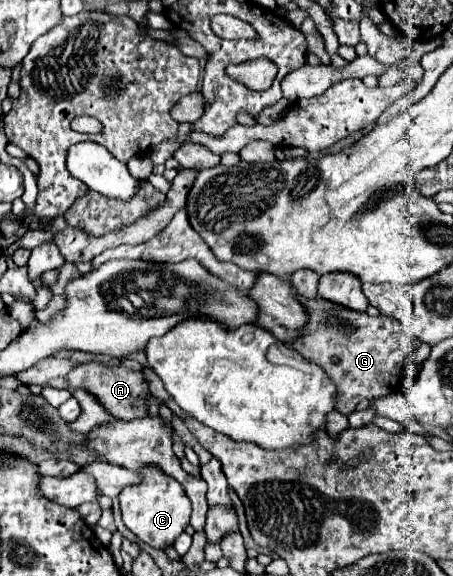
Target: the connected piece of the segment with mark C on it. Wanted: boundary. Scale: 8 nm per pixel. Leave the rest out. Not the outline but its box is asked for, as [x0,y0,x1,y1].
[118,466,192,548]

